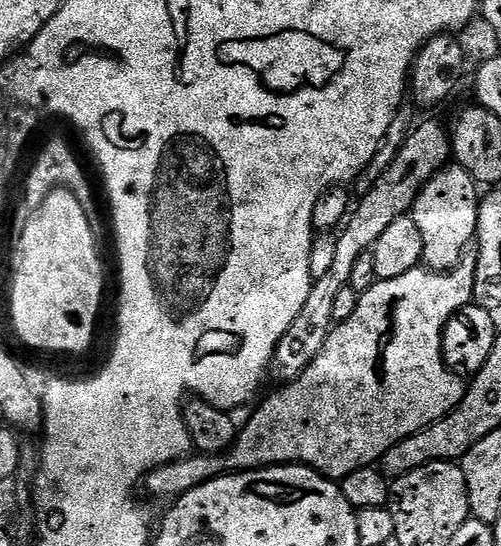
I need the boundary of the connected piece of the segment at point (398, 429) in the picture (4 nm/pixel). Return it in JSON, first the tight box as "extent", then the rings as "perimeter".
{"extent":[144,255,476,499],"perimeter":[[[467,255],[463,257],[458,268],[450,270],[449,273],[434,273],[425,267],[419,267],[408,271],[408,275],[399,275],[396,279],[388,279],[387,281],[377,281],[371,286],[366,293],[359,296],[356,303],[356,311],[352,311],[352,316],[343,321],[337,322],[331,329],[328,339],[324,343],[324,347],[320,351],[320,355],[316,355],[316,359],[312,359],[312,363],[304,370],[295,381],[283,384],[279,393],[274,393],[244,424],[239,428],[238,437],[234,441],[234,446],[230,448],[229,453],[222,455],[187,455],[178,458],[176,461],[170,461],[167,465],[160,465],[153,469],[151,473],[146,474],[144,478],[144,489],[150,493],[155,493],[158,497],[171,497],[177,499],[182,497],[188,491],[192,491],[196,487],[200,487],[204,483],[213,481],[216,477],[221,477],[227,471],[253,471],[255,469],[264,469],[272,465],[308,465],[312,469],[318,470],[324,477],[331,479],[341,479],[352,475],[352,471],[360,471],[361,469],[369,469],[375,463],[381,462],[382,456],[393,447],[396,443],[400,443],[404,439],[408,439],[414,433],[420,432],[439,421],[442,417],[447,417],[454,408],[462,401],[462,396],[466,394],[467,386],[464,384],[463,378],[454,373],[444,363],[442,358],[442,332],[448,323],[448,319],[452,319],[452,315],[460,312],[465,305],[471,304],[474,300],[474,284],[476,283],[476,256]]]}

